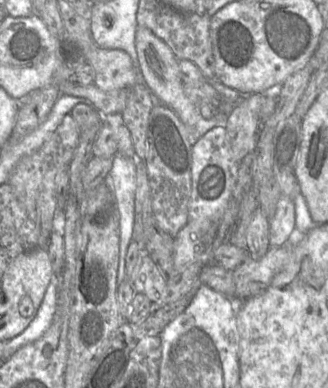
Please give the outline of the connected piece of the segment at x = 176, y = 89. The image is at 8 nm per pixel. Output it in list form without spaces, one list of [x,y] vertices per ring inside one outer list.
[[[138,26],[135,35],[135,46],[140,65],[140,71],[145,85],[150,89],[157,101],[173,110],[185,125],[192,146],[197,142],[194,139],[196,124],[201,118],[199,108],[192,103],[184,93],[183,81],[179,74],[179,60],[169,46],[158,38],[150,29]]]

